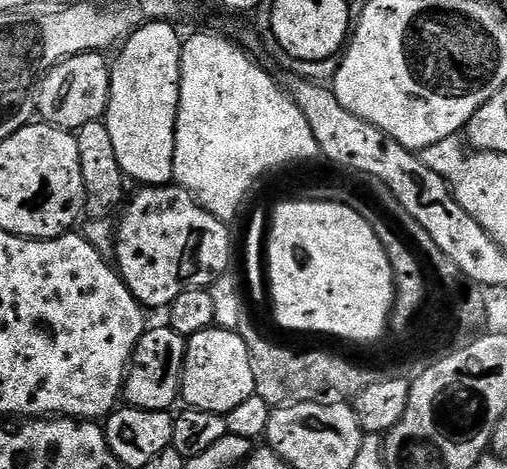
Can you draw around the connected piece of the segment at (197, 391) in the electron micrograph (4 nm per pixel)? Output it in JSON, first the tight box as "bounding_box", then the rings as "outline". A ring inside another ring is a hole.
{"bounding_box":[181,326,255,414],"outline":[[[212,326],[193,334],[187,341],[181,400],[186,407],[200,408],[226,414],[233,406],[245,402],[245,398],[255,395],[253,362],[249,346],[238,331]]]}

